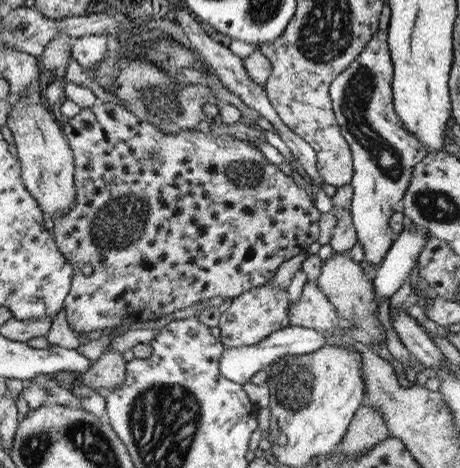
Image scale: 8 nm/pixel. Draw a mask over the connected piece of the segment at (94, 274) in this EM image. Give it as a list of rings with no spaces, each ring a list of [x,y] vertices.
[[[98,101],[91,108],[83,108],[79,114],[64,119],[61,130],[74,160],[72,177],[75,204],[67,214],[53,217],[50,226],[56,247],[73,266],[70,287],[62,306],[66,312],[68,326],[72,330],[87,333],[91,330],[119,327],[121,324],[127,325],[130,322],[149,322],[213,296],[233,299],[246,290],[271,280],[281,262],[303,252],[309,244],[317,240],[317,219],[320,213],[311,202],[312,199],[289,175],[281,173],[256,147],[243,140],[231,136],[213,136],[204,130],[185,130],[175,136],[169,136],[117,104]]]

